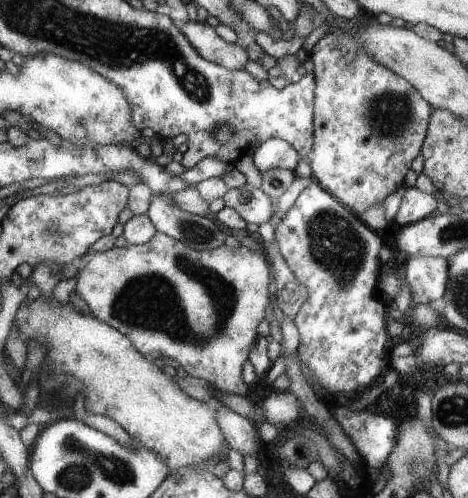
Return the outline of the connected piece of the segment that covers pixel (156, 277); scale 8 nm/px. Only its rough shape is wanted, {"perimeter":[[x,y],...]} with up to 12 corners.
{"perimeter":[[164,233],[75,291],[146,358],[246,396],[264,252]]}

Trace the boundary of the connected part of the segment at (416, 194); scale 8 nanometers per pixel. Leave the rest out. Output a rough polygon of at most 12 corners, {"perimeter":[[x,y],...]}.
{"perimeter":[[408,187],[394,218],[400,226],[431,217],[434,195]]}

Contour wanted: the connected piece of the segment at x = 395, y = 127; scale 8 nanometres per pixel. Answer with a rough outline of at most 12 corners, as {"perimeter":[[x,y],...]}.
{"perimeter":[[344,32],[309,53],[311,177],[360,216],[434,108]]}

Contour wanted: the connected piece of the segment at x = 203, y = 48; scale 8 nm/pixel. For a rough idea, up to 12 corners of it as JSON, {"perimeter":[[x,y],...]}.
{"perimeter":[[208,23],[179,29],[200,54],[229,69],[245,69],[247,49],[226,42]]}

